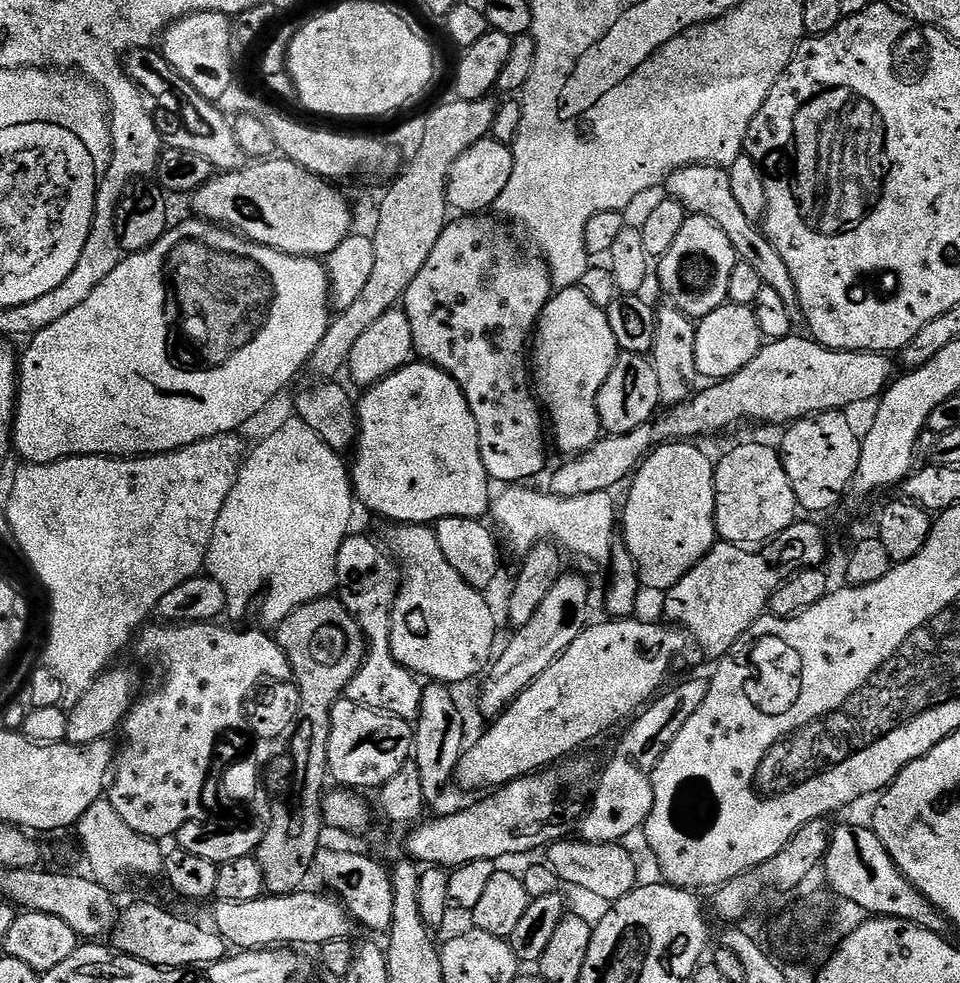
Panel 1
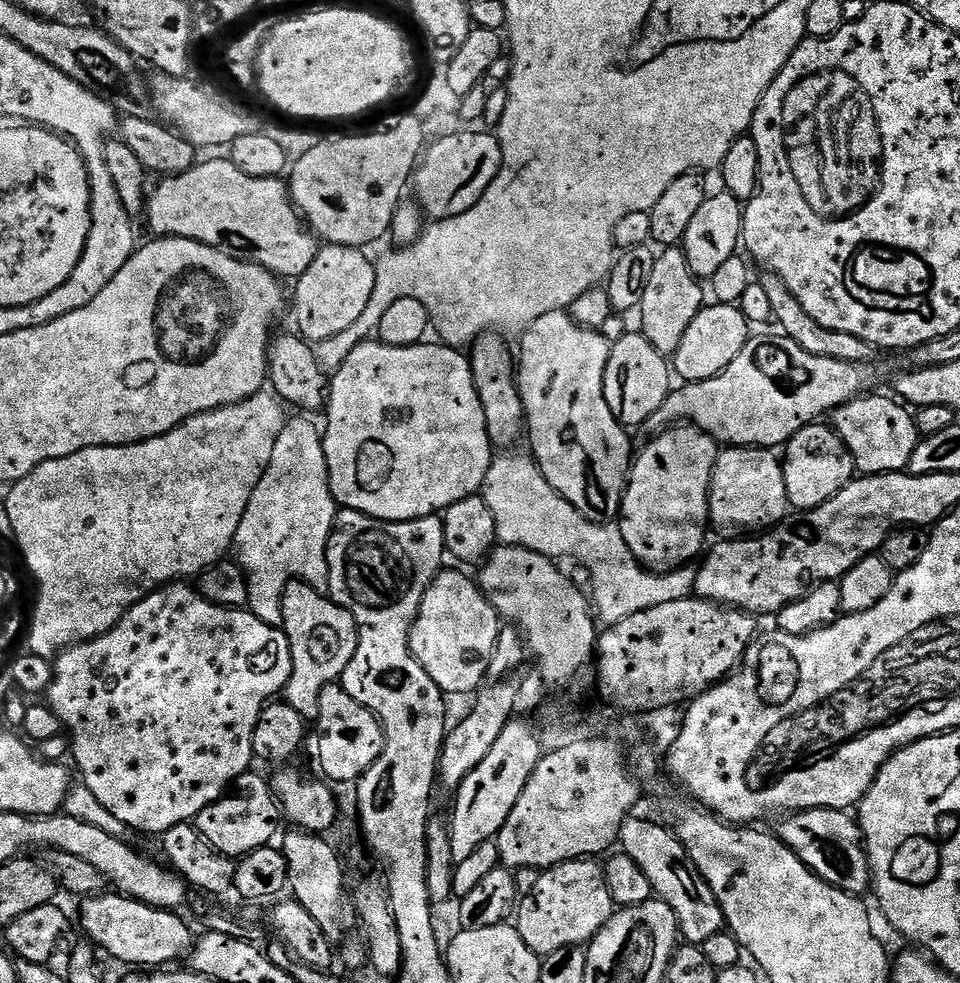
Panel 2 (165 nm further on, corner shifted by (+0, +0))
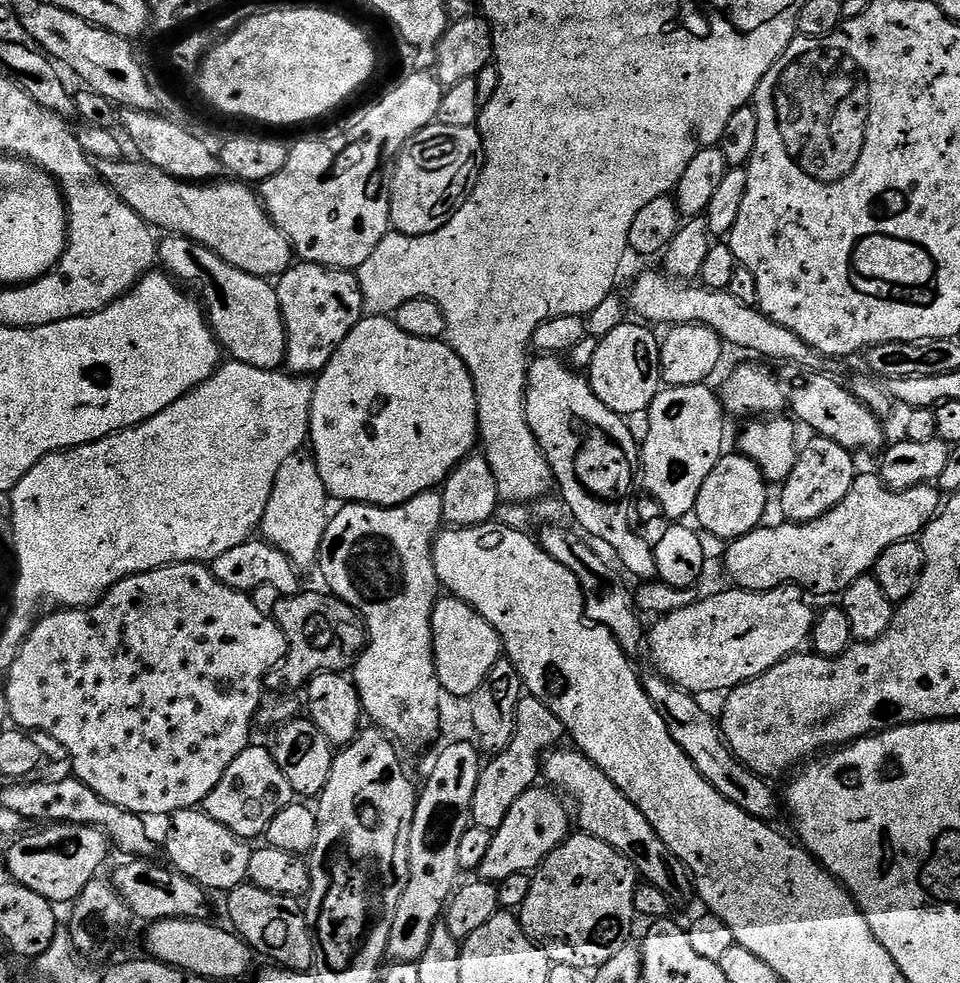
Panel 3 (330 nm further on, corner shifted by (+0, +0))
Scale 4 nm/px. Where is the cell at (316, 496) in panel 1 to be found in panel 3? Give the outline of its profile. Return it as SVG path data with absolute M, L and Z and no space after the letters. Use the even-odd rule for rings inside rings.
M297 454L286 458L278 470L278 478L274 478L274 490L270 490L270 502L266 502L266 514L262 518L259 531L263 539L272 544L282 554L289 556L297 569L305 570L317 563L320 559L322 538L326 534L326 526L330 519L330 497L326 486L322 482L322 474L318 474L318 466L311 455Z

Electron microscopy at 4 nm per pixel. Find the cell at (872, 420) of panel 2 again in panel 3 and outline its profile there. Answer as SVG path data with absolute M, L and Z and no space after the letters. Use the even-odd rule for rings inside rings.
M804 370L797 373L793 388L788 394L788 406L796 414L795 419L806 424L815 435L836 441L851 452L877 451L886 442L886 430L881 419L868 409L853 393L826 372Z

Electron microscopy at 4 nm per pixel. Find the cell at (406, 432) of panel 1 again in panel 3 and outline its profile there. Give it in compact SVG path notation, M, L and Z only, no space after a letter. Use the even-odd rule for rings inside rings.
M365 315L346 334L314 383L310 448L333 501L396 508L418 494L439 489L448 475L477 451L480 423L474 382L462 358L443 339L414 338L396 325L395 319Z

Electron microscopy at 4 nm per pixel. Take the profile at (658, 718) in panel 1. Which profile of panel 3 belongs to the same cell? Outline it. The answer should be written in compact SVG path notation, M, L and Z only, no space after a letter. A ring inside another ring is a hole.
M534 786L526 794L522 794L522 798L514 802L514 806L510 806L510 814L506 814L506 822L502 822L502 826L498 826L492 834L490 850L486 858L482 858L482 866L478 870L479 879L499 882L510 878L510 874L535 873L541 862L563 840L568 839L569 805L551 787L540 787Z

